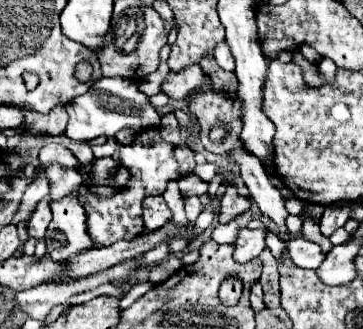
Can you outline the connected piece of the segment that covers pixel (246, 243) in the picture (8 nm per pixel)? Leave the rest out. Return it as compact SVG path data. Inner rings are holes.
M241 228L237 244L235 244L233 258L239 264L245 264L245 262L251 262L253 258L257 258L265 248L267 246L265 246L265 230L263 228L259 228L259 230Z

